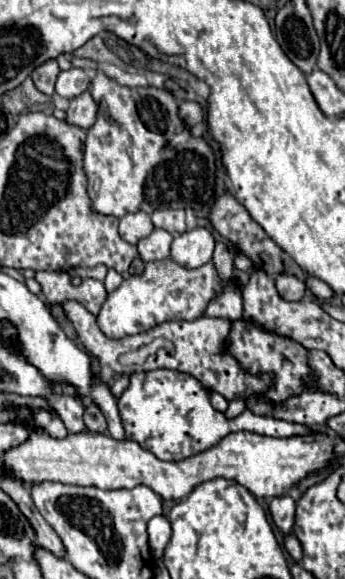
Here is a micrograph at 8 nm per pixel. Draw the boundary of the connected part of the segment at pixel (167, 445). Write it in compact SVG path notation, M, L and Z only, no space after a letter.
M167 368L129 374L129 386L119 396L117 404L127 438L139 442L143 448L153 452L159 460L185 460L187 456L195 456L195 452L203 452L215 446L219 440L223 440L223 436L239 430L249 430L277 438L311 432L311 428L307 426L255 416L249 410L245 410L233 420L227 420L223 412L211 406L209 390L203 384L199 384L199 380L195 380L191 374L179 370L167 370Z

